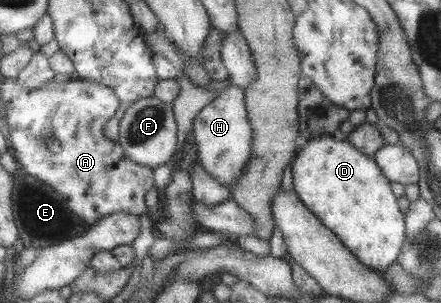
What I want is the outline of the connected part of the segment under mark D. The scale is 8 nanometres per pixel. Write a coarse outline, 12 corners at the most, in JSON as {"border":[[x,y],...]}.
{"border":[[344,136],[302,141],[300,199],[366,266],[408,245],[374,157]]}

